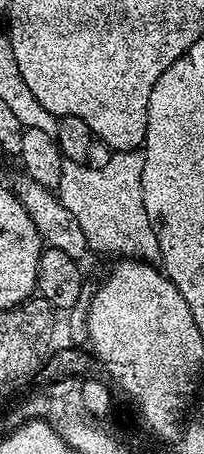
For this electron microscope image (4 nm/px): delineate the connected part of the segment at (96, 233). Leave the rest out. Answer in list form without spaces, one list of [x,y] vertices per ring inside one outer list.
[[[114,151],[111,161],[103,165],[103,169],[95,169],[83,163],[63,162],[63,173],[59,177],[59,185],[55,194],[63,206],[79,221],[79,229],[87,237],[90,248],[94,252],[102,251],[105,255],[117,255],[121,259],[140,259],[157,261],[161,258],[159,241],[153,228],[153,222],[147,217],[147,209],[143,209],[143,189],[141,174],[143,173],[144,154],[136,151]]]

